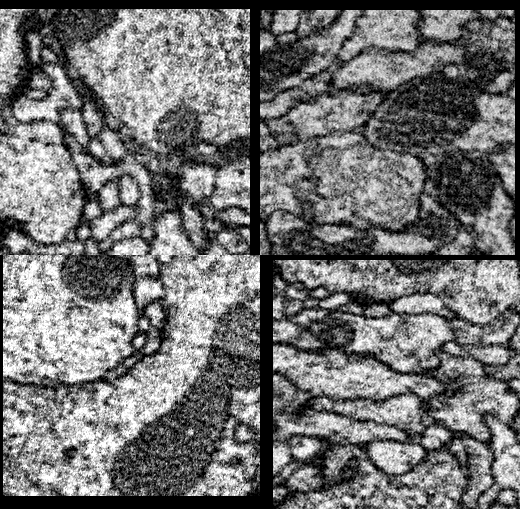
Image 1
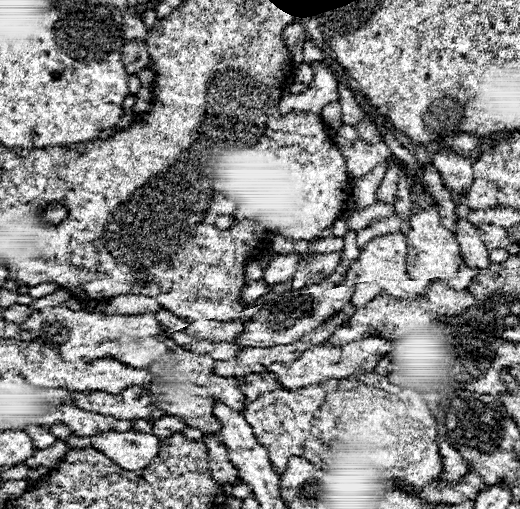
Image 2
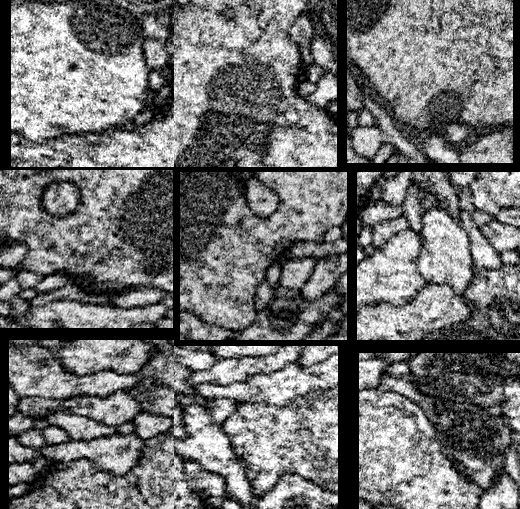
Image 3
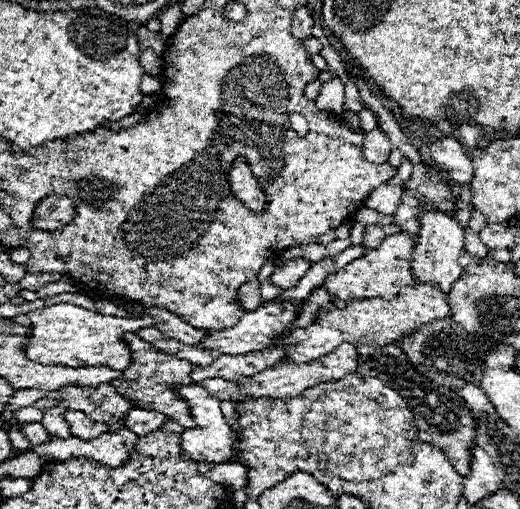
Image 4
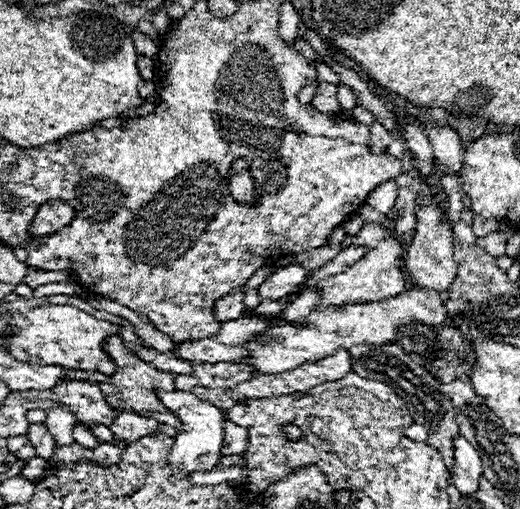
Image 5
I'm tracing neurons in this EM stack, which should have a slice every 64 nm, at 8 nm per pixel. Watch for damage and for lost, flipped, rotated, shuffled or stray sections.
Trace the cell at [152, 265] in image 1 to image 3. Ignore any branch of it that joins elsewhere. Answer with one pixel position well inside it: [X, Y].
[153, 30]

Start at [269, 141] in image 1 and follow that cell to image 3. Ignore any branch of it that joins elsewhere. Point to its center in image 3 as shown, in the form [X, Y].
[220, 410]

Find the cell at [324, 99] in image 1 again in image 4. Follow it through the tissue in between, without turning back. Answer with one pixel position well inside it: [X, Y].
[278, 382]

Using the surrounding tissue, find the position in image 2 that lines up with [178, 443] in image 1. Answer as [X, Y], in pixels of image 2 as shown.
[166, 204]

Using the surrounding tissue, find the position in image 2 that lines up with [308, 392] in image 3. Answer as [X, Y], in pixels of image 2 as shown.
[323, 381]

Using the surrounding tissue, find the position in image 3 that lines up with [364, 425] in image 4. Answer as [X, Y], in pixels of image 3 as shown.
[384, 438]

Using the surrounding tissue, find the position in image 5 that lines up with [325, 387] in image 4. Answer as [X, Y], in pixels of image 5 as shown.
[327, 385]

